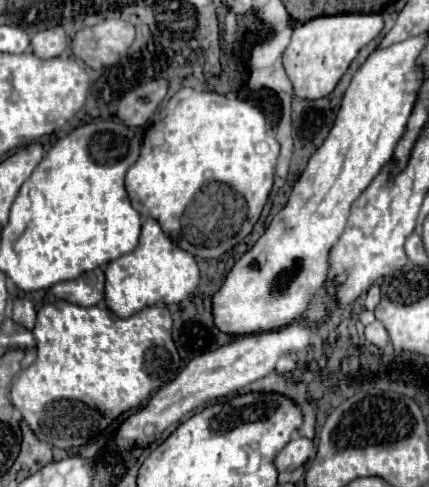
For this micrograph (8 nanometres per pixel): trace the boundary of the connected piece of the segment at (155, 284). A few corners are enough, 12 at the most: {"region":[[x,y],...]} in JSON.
{"region":[[152,217],[108,263],[118,317],[184,301],[200,281],[192,253]]}

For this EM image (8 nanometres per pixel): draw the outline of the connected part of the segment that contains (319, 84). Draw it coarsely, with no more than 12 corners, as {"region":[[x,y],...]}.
{"region":[[378,13],[294,27],[284,69],[300,99],[334,91],[382,31]]}

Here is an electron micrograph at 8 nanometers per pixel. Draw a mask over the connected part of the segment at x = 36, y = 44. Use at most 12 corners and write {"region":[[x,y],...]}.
{"region":[[62,27],[38,31],[32,51],[38,57],[60,57],[66,49]]}

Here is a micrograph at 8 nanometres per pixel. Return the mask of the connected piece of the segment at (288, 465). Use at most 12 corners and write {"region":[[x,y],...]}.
{"region":[[294,437],[274,459],[294,471],[314,455],[306,437]]}

